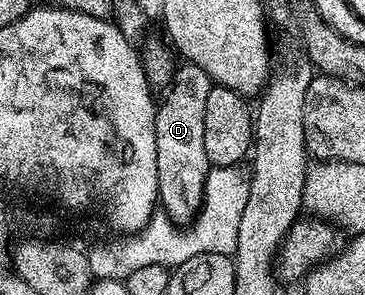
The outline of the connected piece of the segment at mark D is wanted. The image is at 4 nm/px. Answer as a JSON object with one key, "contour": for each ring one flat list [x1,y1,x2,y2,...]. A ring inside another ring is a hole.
{"contour":[[183,62,175,70,170,86,165,88,166,96,160,99,154,113,158,202,167,217,179,225,189,224,198,215,211,169,208,153,204,153,204,108,211,86,204,69]]}

